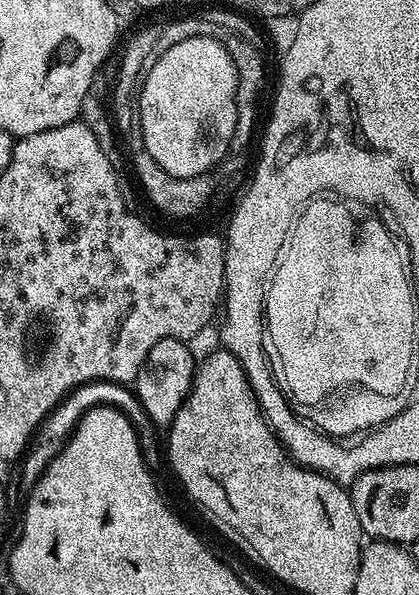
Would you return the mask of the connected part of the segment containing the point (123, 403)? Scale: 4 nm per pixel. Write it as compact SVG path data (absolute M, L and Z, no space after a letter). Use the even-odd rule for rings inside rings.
M85 383L72 390L47 417L44 418L43 425L36 430L26 452L23 454L22 462L24 466L20 469L20 481L25 485L25 490L32 490L36 486L36 480L46 471L46 467L53 459L59 455L64 449L69 437L72 436L76 425L89 409L97 405L110 405L114 409L119 409L121 413L127 413L128 419L131 421L133 427L140 439L140 447L144 450L147 460L155 463L156 460L161 460L162 449L156 446L156 441L152 438L153 430L150 428L150 422L146 411L140 406L140 401L137 399L135 392L128 393L123 384L120 383Z

